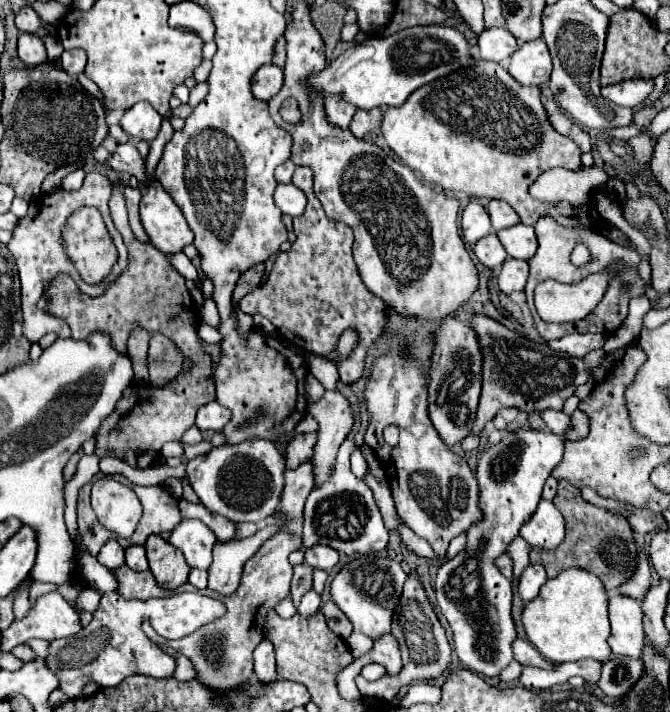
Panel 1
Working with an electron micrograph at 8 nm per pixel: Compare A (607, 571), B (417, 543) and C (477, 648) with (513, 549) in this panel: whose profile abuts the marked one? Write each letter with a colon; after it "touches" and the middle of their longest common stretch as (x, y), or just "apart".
A: touches (529, 555)
B: apart
C: touches (510, 542)

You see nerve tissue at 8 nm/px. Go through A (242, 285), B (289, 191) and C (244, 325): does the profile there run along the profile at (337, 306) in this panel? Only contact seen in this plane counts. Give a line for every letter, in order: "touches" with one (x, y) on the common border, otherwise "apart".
A: touches (247, 293)
B: touches (305, 195)
C: touches (245, 312)

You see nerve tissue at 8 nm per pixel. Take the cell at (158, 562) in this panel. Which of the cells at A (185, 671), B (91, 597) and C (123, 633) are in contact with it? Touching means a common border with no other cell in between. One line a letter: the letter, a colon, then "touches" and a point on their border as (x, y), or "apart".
A: apart
B: apart
C: apart

